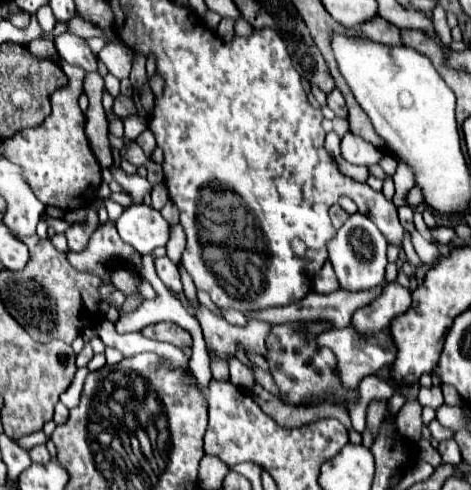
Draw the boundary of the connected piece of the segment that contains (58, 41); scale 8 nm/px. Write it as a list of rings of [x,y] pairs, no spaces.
[[[61,34],[55,38],[55,46],[65,62],[79,66],[85,72],[97,72],[97,56],[89,50],[83,38],[73,34]]]

